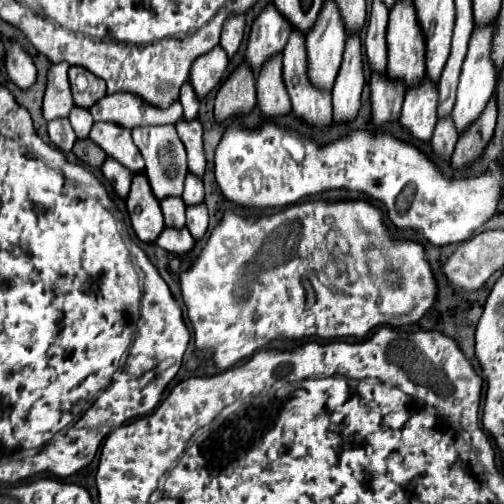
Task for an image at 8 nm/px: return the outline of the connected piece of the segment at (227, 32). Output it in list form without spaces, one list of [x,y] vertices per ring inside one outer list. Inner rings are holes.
[[[229,16],[227,24],[223,24],[219,44],[229,54],[229,58],[237,52],[237,48],[241,44],[241,38],[243,38],[243,30],[245,30],[245,16]]]

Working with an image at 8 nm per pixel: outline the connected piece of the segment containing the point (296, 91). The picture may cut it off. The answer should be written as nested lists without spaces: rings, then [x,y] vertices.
[[[291,32],[283,50],[283,80],[291,96],[293,112],[313,126],[327,126],[333,120],[331,92],[315,88],[307,76],[305,36]]]

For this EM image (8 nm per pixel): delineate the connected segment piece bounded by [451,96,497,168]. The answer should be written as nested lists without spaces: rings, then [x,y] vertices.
[[[491,96],[491,100],[487,102],[487,108],[481,112],[479,120],[475,120],[467,130],[461,132],[455,152],[451,156],[451,162],[455,168],[473,162],[475,158],[481,156],[483,148],[487,146],[493,128],[495,128],[495,120],[497,120],[497,98]]]

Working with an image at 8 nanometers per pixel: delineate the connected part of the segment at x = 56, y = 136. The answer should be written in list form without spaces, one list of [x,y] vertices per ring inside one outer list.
[[[69,118],[51,120],[49,122],[49,138],[57,148],[61,148],[63,152],[69,152],[75,142],[75,130],[71,128]]]

